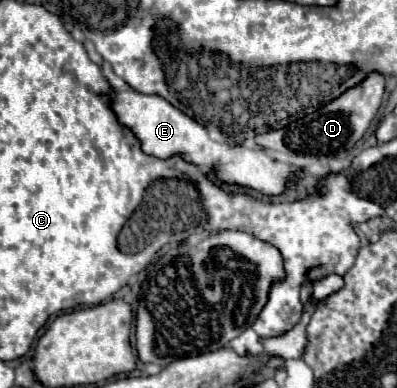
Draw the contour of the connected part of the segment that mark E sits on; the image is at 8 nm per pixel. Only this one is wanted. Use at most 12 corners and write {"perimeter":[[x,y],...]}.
{"perimeter":[[115,92],[143,152],[179,152],[267,196],[299,170],[265,150],[211,140],[161,96]]}

